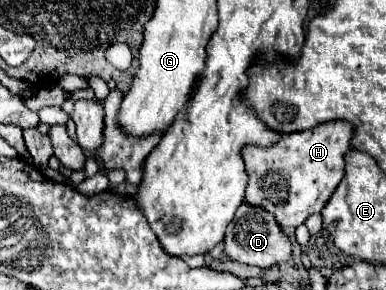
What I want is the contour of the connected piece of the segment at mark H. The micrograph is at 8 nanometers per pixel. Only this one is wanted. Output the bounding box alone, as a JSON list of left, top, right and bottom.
[242,121,352,229]

